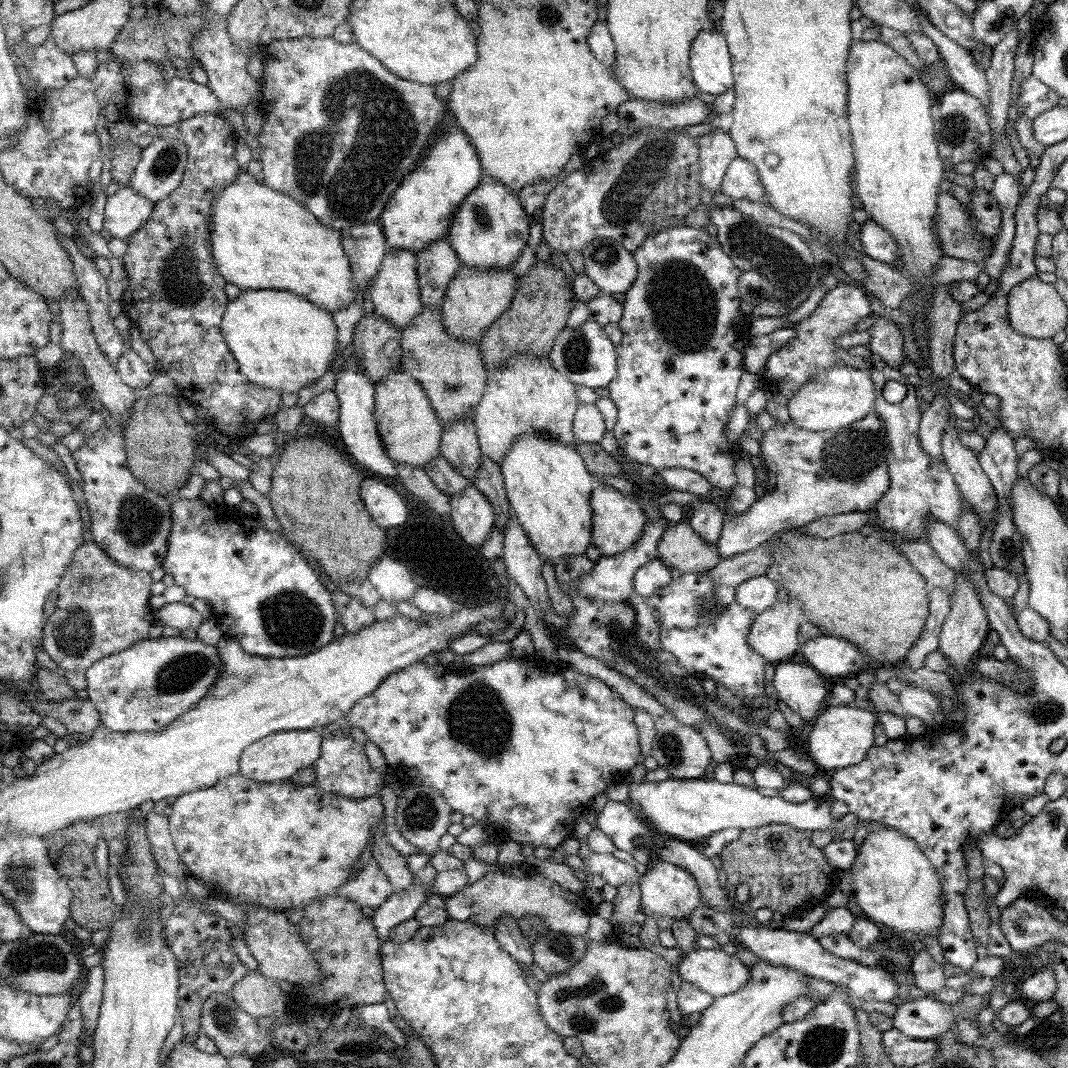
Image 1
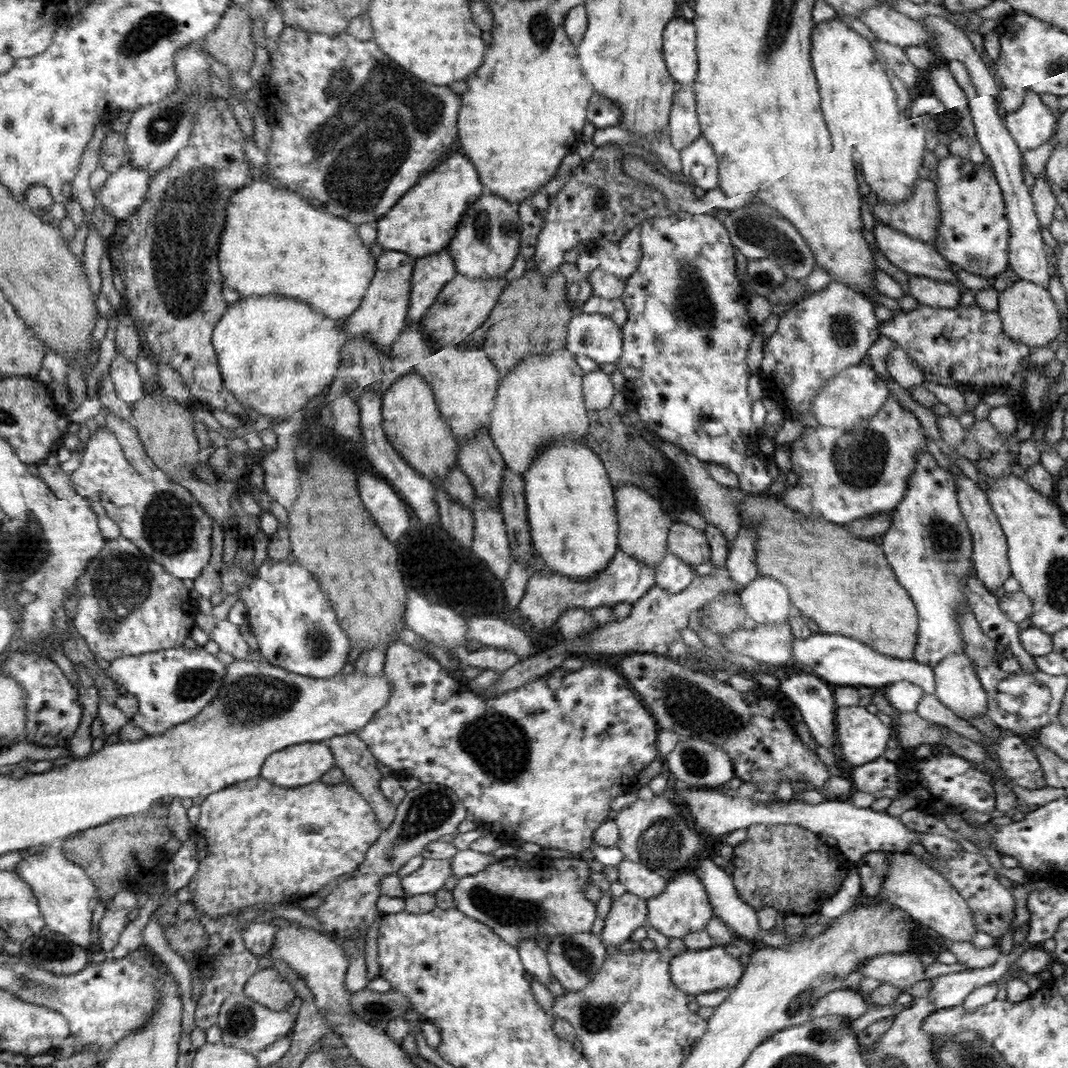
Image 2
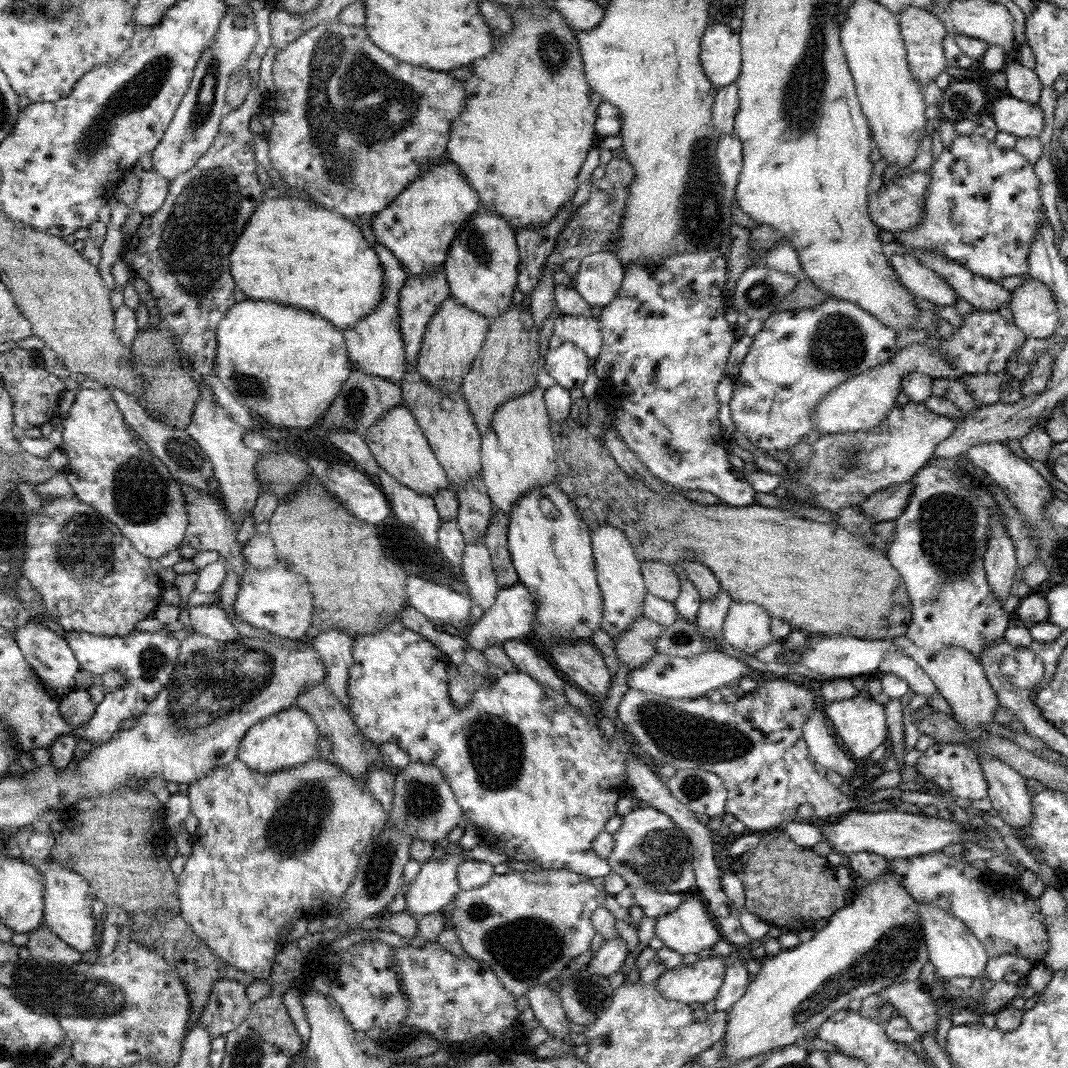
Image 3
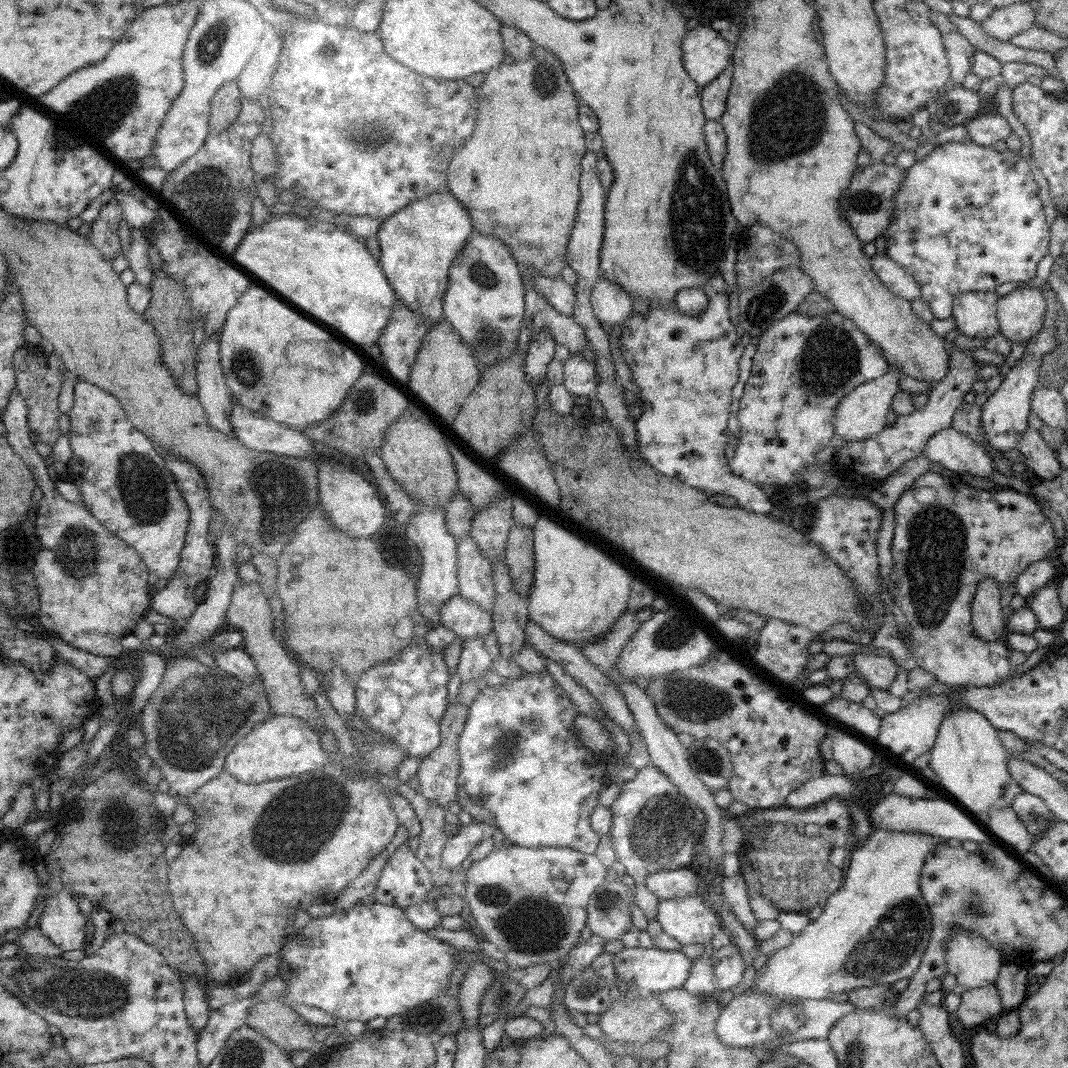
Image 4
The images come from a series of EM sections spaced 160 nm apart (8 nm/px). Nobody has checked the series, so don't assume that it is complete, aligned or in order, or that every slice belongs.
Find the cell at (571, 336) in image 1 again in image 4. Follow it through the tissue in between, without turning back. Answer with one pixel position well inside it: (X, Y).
(581, 378)

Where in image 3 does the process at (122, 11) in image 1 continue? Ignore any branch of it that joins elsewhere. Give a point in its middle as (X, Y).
(155, 4)

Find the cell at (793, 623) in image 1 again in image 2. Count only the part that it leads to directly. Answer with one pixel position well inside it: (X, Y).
(774, 644)

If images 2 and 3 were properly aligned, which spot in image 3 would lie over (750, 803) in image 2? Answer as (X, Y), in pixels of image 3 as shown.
(746, 818)

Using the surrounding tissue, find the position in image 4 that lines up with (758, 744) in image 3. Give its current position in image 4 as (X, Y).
(763, 710)

